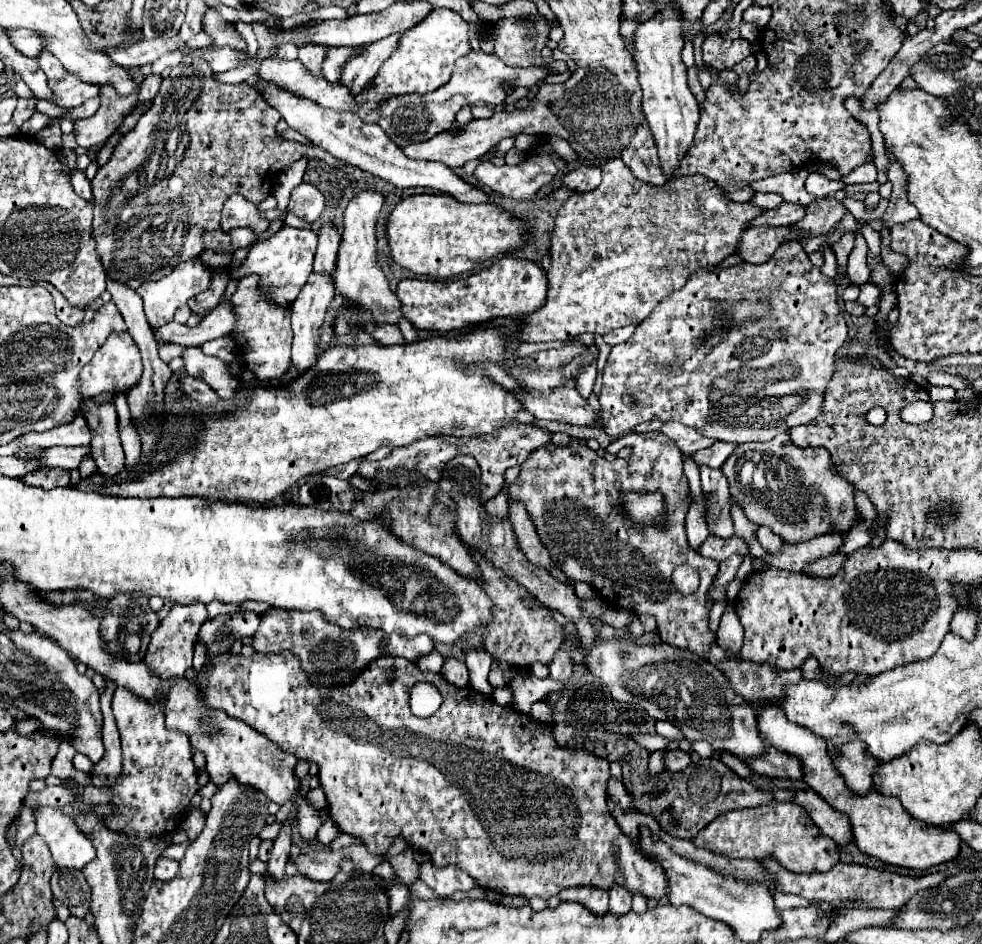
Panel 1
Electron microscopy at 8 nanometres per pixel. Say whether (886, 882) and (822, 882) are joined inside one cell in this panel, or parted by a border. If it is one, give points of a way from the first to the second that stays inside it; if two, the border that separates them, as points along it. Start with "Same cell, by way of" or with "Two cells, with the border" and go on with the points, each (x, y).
Same cell, by way of (854, 887)

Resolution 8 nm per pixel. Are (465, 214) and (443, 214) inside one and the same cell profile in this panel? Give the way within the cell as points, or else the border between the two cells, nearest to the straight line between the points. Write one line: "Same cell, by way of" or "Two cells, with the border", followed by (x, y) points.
Same cell, by way of (453, 214)

